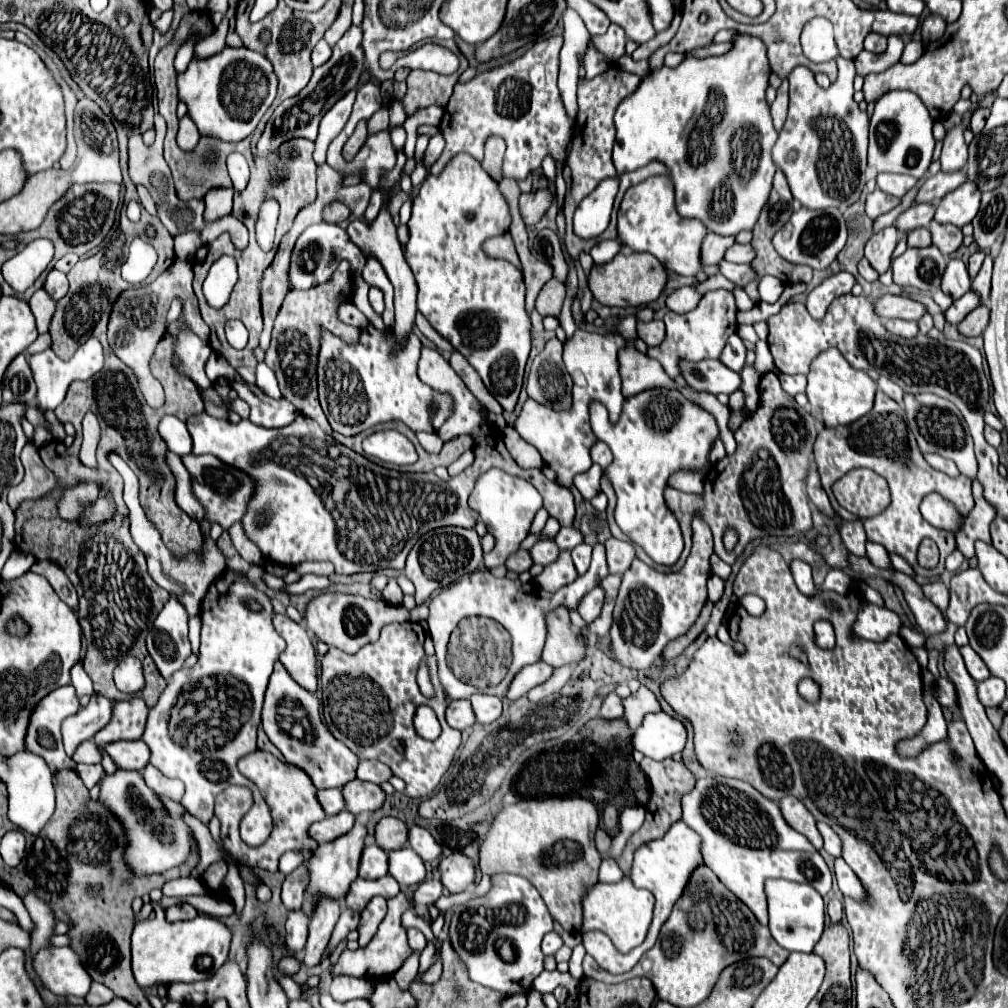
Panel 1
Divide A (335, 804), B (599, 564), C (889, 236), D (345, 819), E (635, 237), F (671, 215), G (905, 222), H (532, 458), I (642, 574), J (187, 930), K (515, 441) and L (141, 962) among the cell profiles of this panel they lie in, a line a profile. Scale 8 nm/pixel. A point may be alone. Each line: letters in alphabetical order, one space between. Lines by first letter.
A
B
C
D
E F
G
H K
I
J L

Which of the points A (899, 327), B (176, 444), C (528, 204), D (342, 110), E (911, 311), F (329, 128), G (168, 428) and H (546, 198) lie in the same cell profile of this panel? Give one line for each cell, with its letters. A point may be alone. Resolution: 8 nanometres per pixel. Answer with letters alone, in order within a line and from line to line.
A
B G
C H
D F
E

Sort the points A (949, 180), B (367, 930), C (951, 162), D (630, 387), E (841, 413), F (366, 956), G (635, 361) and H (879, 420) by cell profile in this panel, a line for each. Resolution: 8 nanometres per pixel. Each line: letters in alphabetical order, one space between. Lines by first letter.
A
B
C
D G
E
F
H

